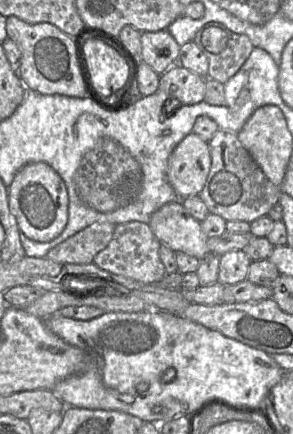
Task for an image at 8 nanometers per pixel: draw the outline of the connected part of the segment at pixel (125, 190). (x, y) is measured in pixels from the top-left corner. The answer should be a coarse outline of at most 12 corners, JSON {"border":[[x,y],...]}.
{"border":[[101,137],[75,182],[88,207],[109,213],[137,201],[138,161]]}

